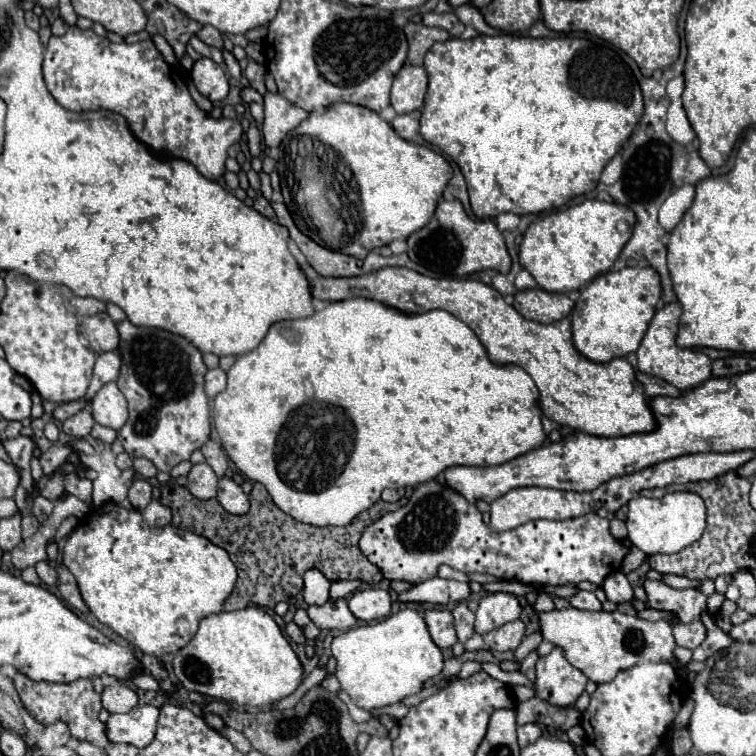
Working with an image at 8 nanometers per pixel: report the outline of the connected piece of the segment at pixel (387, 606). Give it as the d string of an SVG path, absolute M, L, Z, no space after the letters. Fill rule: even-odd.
M363 589L353 593L349 609L361 621L377 621L391 613L391 595L385 589Z

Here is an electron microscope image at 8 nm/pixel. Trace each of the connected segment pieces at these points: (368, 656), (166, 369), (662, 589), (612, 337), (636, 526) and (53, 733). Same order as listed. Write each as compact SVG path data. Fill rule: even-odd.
M412 608L403 609L403 611L399 611L395 615L389 615L387 619L377 621L377 623L367 623L367 625L353 627L353 629L333 637L331 653L337 661L335 675L341 683L341 689L349 693L351 701L357 707L367 709L367 711L387 707L387 705L393 705L393 703L401 703L405 697L419 693L423 689L425 681L439 675L441 669L443 669L441 649L433 643L423 617Z
M127 319L117 323L117 331L121 335L119 355L123 361L117 387L129 403L129 421L121 427L119 439L131 459L145 457L159 471L171 471L209 439L211 411L203 391L207 367L201 351L179 335L137 327Z
M645 581L647 607L665 609L677 615L681 623L691 623L705 611L705 595L699 589L673 589L665 581Z
M623 267L595 277L575 303L571 325L573 343L581 355L605 363L637 351L661 299L659 273L653 267Z
M669 493L661 499L647 499L647 497L633 497L629 501L629 515L627 515L627 529L629 541L647 555L655 553L677 553L683 547L695 543L707 523L707 509L703 499L697 493Z
M53 723L49 727L45 727L43 735L41 735L41 747L63 747L67 745L67 741L71 739L69 729L65 723Z

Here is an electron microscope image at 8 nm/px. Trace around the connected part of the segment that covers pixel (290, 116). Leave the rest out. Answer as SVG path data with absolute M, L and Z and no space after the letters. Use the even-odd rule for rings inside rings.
M265 93L263 107L265 107L265 121L261 133L269 147L277 147L291 129L295 129L303 119L309 117L305 109L293 105L279 93Z

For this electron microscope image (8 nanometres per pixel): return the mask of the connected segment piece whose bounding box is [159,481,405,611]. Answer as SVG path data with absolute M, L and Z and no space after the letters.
M169 481L161 485L161 503L173 511L171 525L177 529L185 529L197 533L213 545L225 549L235 563L239 577L235 583L233 593L225 601L225 611L245 609L247 605L259 605L273 609L279 601L287 601L295 597L303 589L303 573L309 569L319 569L329 581L343 581L343 579L359 579L369 585L379 585L385 577L377 565L373 565L359 549L359 537L365 527L381 519L385 513L399 509L405 501L385 503L377 501L373 507L359 513L349 525L345 527L315 527L301 521L295 521L287 513L283 513L273 499L269 497L267 489L261 483L253 485L249 493L251 509L245 515L231 515L227 513L217 499L201 501L193 497L185 487Z

